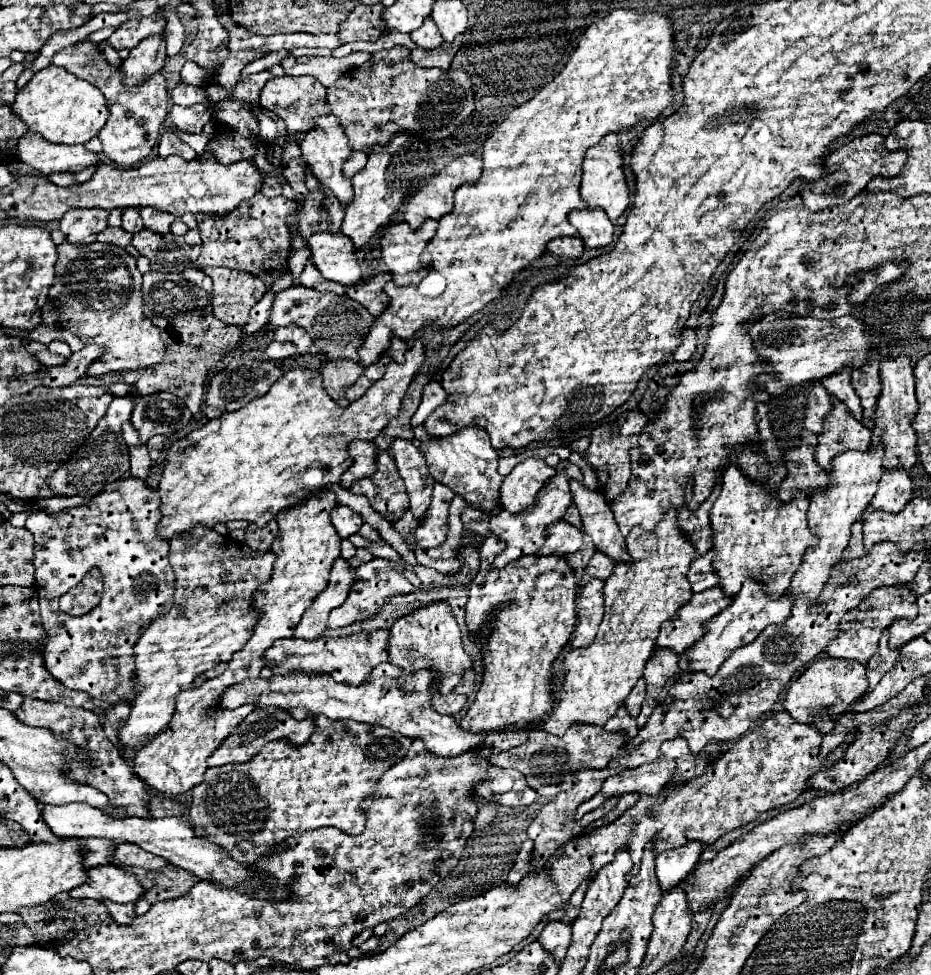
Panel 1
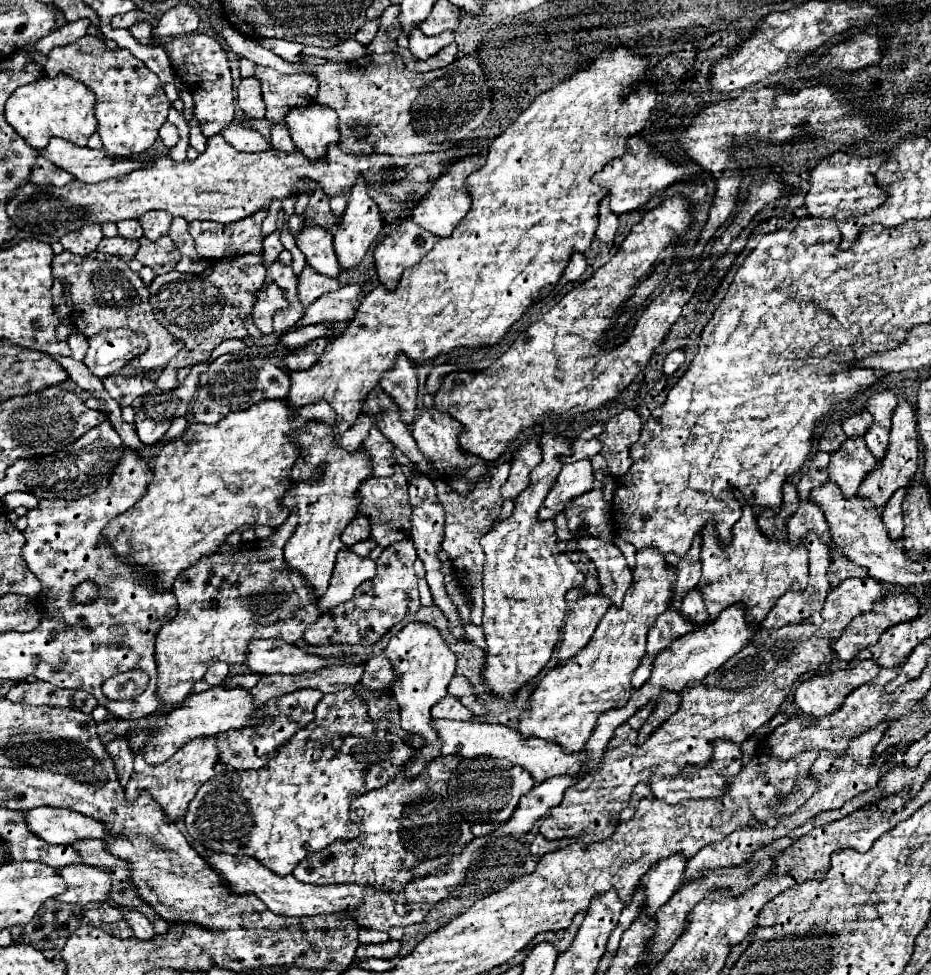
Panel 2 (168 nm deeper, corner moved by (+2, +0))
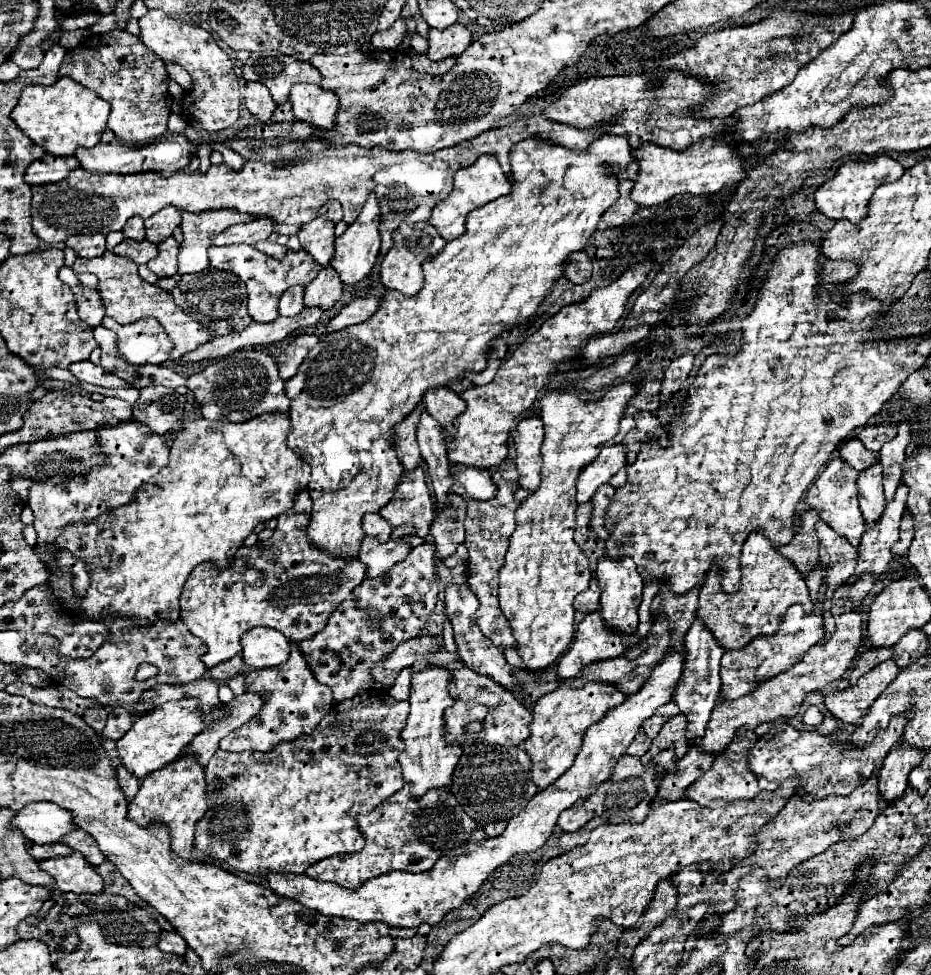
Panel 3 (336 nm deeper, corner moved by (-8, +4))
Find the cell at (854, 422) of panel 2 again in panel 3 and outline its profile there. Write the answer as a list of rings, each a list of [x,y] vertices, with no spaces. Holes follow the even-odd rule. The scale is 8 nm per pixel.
[[[865,426],[857,438],[863,442],[863,446],[871,452],[879,452],[881,446],[889,440],[893,440],[897,434],[897,426]]]

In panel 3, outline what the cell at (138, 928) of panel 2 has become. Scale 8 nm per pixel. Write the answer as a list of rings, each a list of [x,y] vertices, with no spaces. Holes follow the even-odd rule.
[[[161,932],[161,940],[159,940],[159,948],[163,952],[175,954],[179,958],[185,958],[187,952],[187,942],[177,934],[177,932]]]

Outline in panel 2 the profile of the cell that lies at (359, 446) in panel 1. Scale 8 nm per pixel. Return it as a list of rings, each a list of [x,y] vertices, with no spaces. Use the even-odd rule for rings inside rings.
[[[371,428],[367,440],[363,442],[363,450],[373,466],[373,476],[393,474],[393,444],[379,432],[379,428]]]

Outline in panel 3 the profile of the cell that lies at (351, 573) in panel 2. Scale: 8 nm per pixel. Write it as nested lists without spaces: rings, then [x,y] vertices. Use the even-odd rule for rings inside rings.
[[[365,536],[359,550],[359,560],[367,564],[367,578],[381,576],[389,572],[397,562],[407,558],[411,544],[401,538],[391,538],[389,542],[379,542],[375,536]]]

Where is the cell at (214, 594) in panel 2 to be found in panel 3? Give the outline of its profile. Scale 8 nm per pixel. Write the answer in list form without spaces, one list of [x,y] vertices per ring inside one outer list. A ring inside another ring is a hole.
[[[307,490],[297,492],[295,506],[277,518],[277,528],[269,540],[257,542],[251,548],[245,548],[245,546],[239,548],[233,564],[227,568],[201,564],[191,572],[180,597],[180,616],[187,624],[189,632],[207,644],[209,650],[201,658],[207,668],[213,668],[229,660],[231,656],[239,654],[241,636],[255,626],[279,630],[283,636],[295,642],[315,636],[325,628],[331,612],[335,612],[335,608],[339,608],[339,604],[351,594],[351,590],[357,584],[361,584],[361,580],[365,578],[363,562],[359,562],[357,556],[345,562],[345,560],[339,560],[339,556],[327,556],[327,552],[319,552],[317,548],[311,548],[311,544],[307,544],[311,508],[313,508],[313,502],[309,492]]]

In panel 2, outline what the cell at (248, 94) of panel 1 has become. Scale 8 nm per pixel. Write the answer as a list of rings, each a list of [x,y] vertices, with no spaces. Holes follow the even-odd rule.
[[[243,78],[237,89],[237,105],[247,118],[263,118],[265,104],[261,98],[261,82],[253,78]]]

